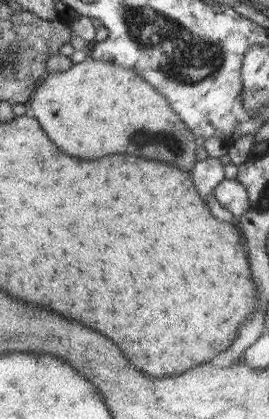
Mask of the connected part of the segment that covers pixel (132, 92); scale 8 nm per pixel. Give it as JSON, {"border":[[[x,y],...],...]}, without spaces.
{"border":[[[87,57],[84,62],[71,66],[69,70],[48,74],[47,78],[43,79],[35,88],[28,103],[25,103],[24,105],[27,107],[29,115],[36,118],[38,124],[43,126],[43,130],[45,130],[47,136],[55,142],[55,146],[57,146],[61,152],[65,152],[65,154],[69,154],[69,156],[75,156],[75,158],[83,158],[83,160],[99,160],[99,158],[103,158],[103,156],[107,156],[107,154],[131,154],[131,156],[141,156],[141,158],[149,158],[149,160],[167,162],[167,164],[177,166],[177,168],[181,168],[181,170],[191,170],[197,162],[197,158],[195,157],[196,150],[199,148],[195,141],[197,136],[191,132],[180,119],[180,116],[170,107],[165,96],[162,96],[153,85],[148,84],[143,78],[141,78],[141,76],[135,74],[133,70],[122,68],[118,65],[105,63],[98,59]]]}

